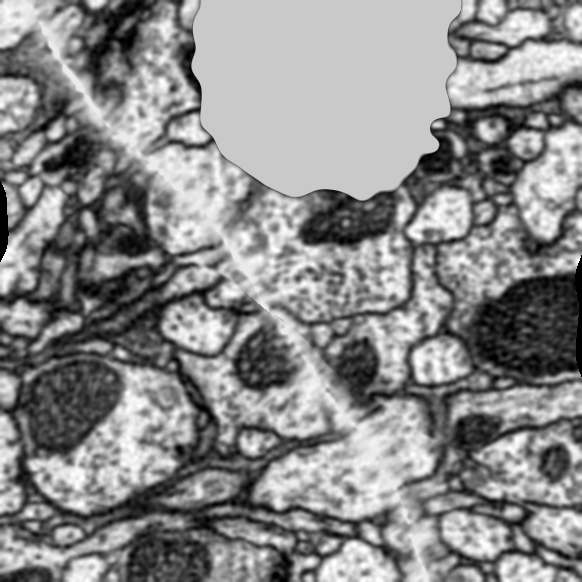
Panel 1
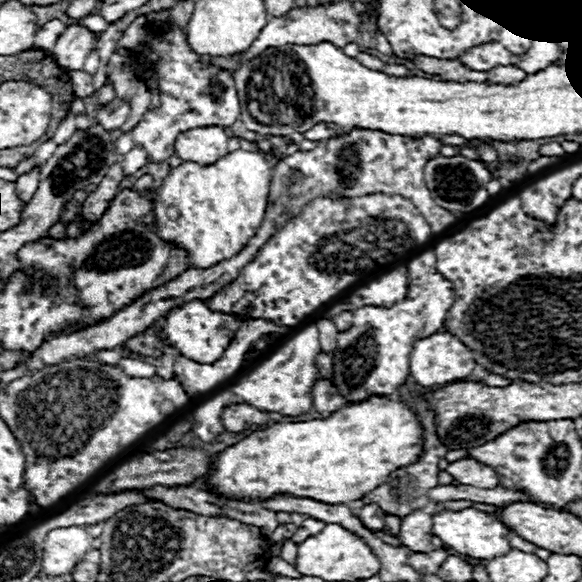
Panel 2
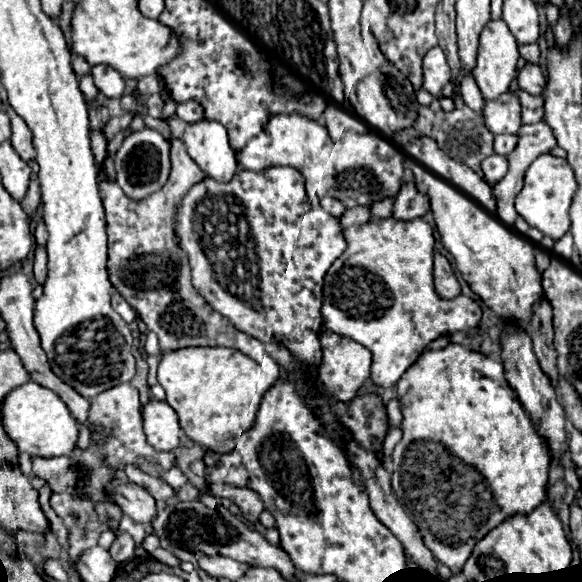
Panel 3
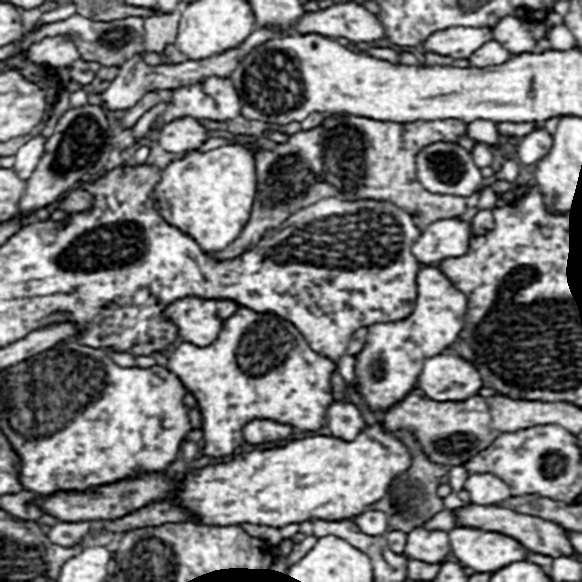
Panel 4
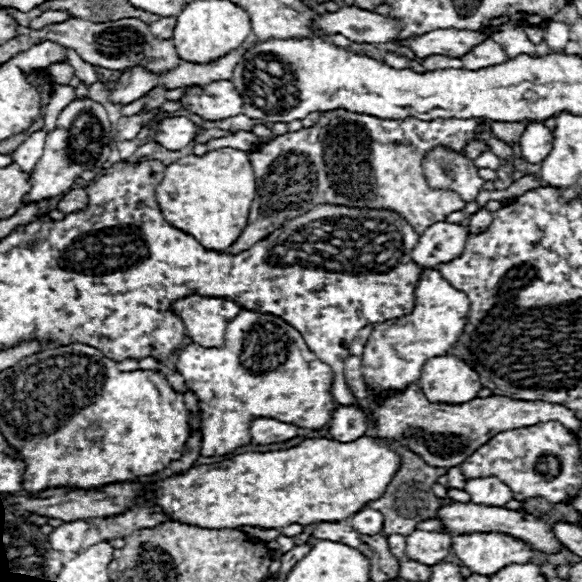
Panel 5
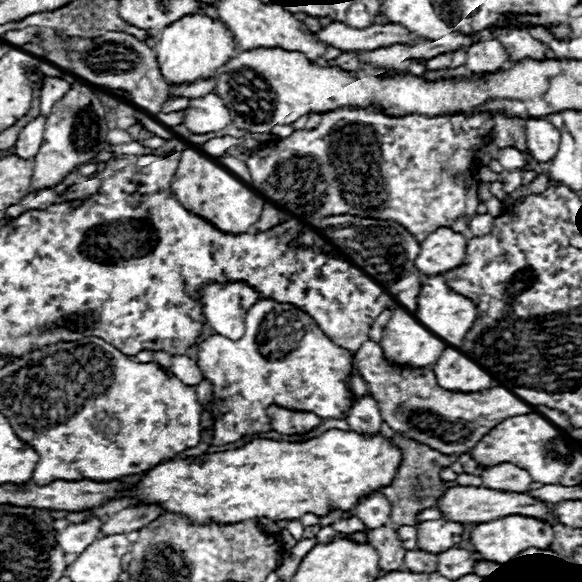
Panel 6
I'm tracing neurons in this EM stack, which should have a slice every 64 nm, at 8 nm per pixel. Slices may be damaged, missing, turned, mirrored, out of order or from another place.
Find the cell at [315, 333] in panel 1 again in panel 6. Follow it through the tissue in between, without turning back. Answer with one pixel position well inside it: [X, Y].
[454, 423]

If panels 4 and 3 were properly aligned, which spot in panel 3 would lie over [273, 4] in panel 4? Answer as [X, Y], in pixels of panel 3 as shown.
[13, 370]

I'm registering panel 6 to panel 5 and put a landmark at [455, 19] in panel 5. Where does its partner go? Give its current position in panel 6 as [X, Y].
[443, 28]

